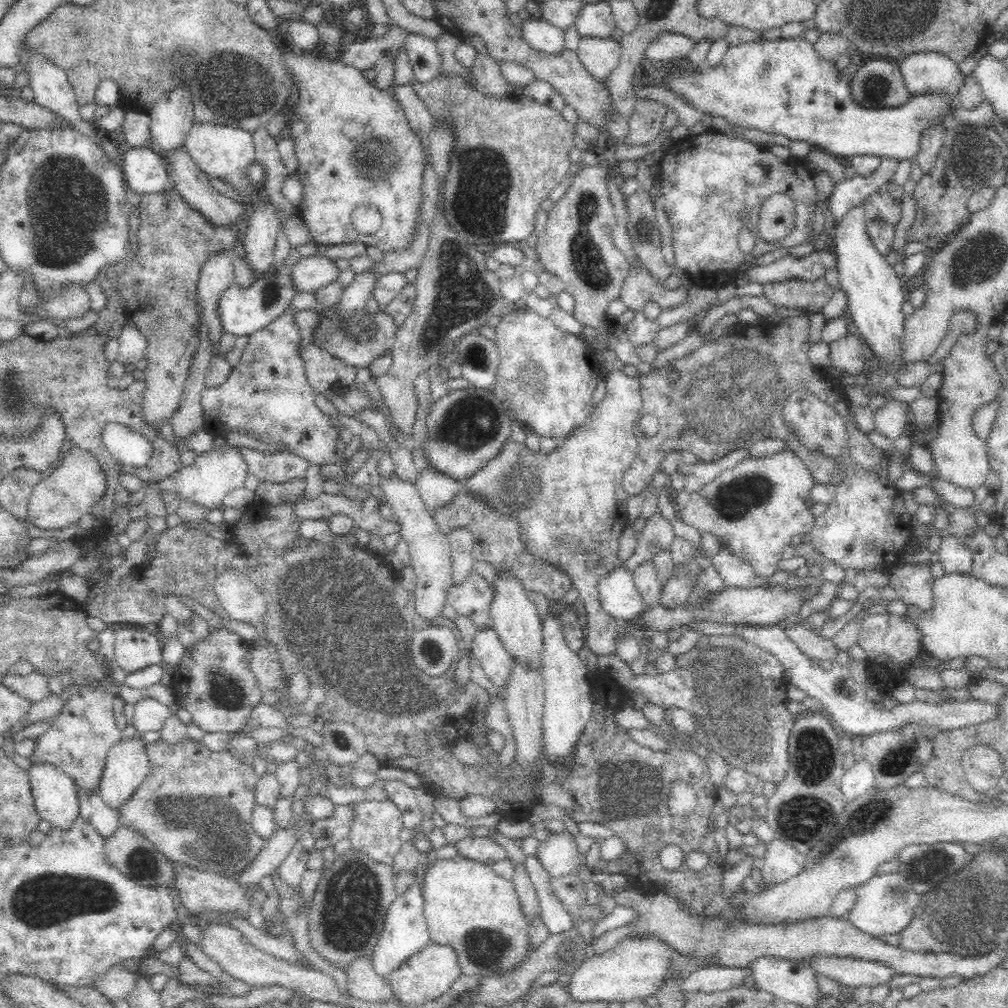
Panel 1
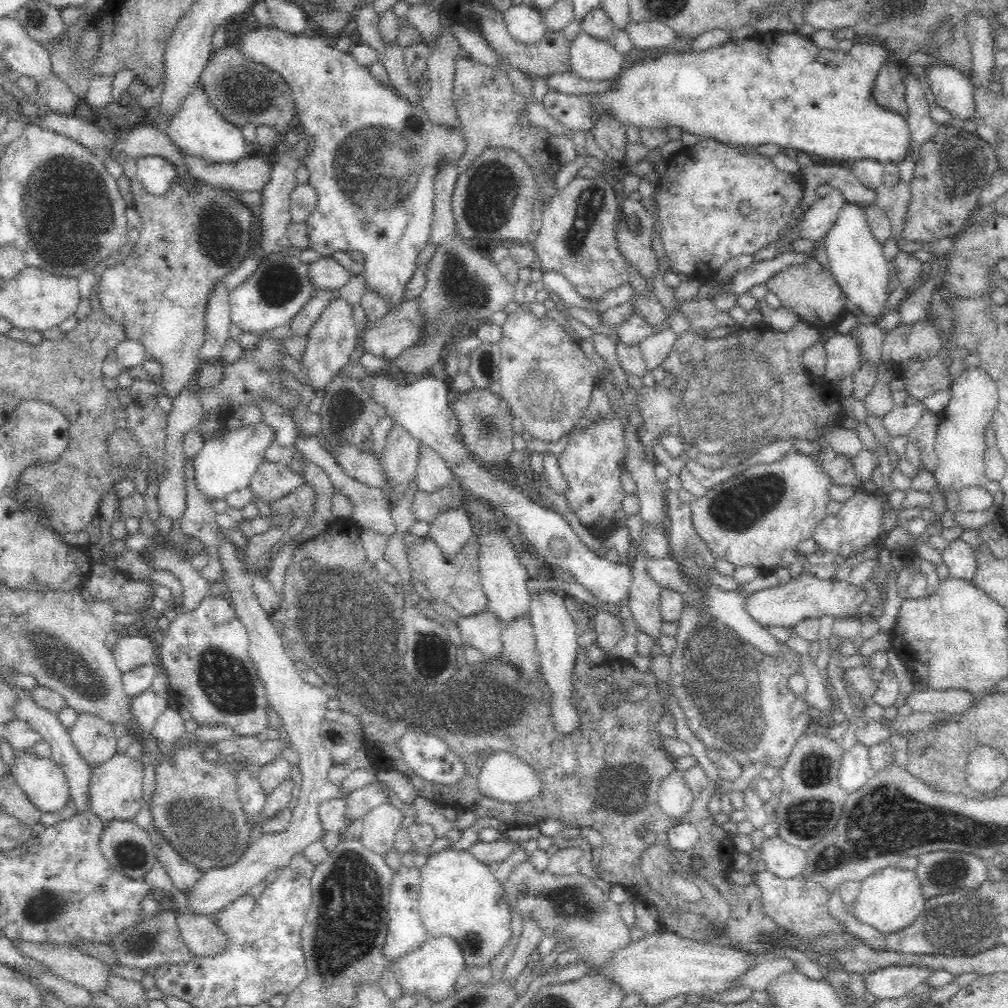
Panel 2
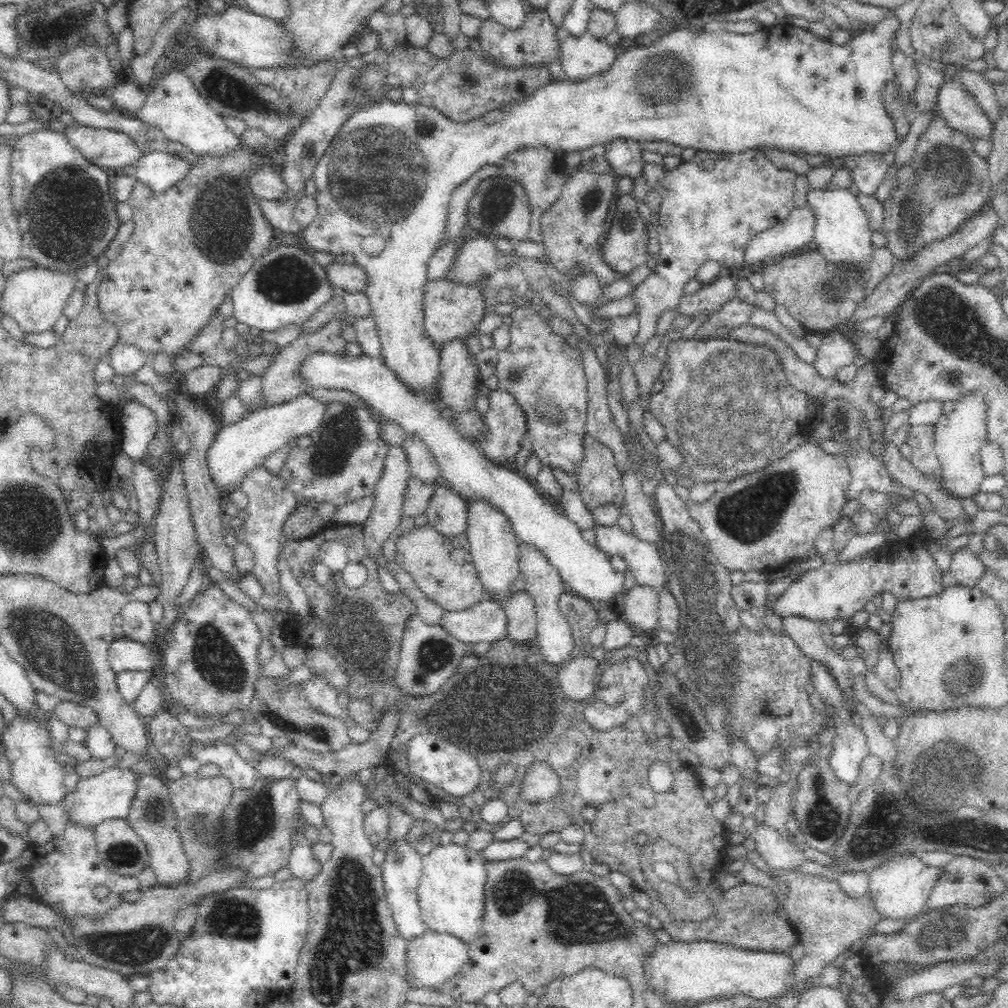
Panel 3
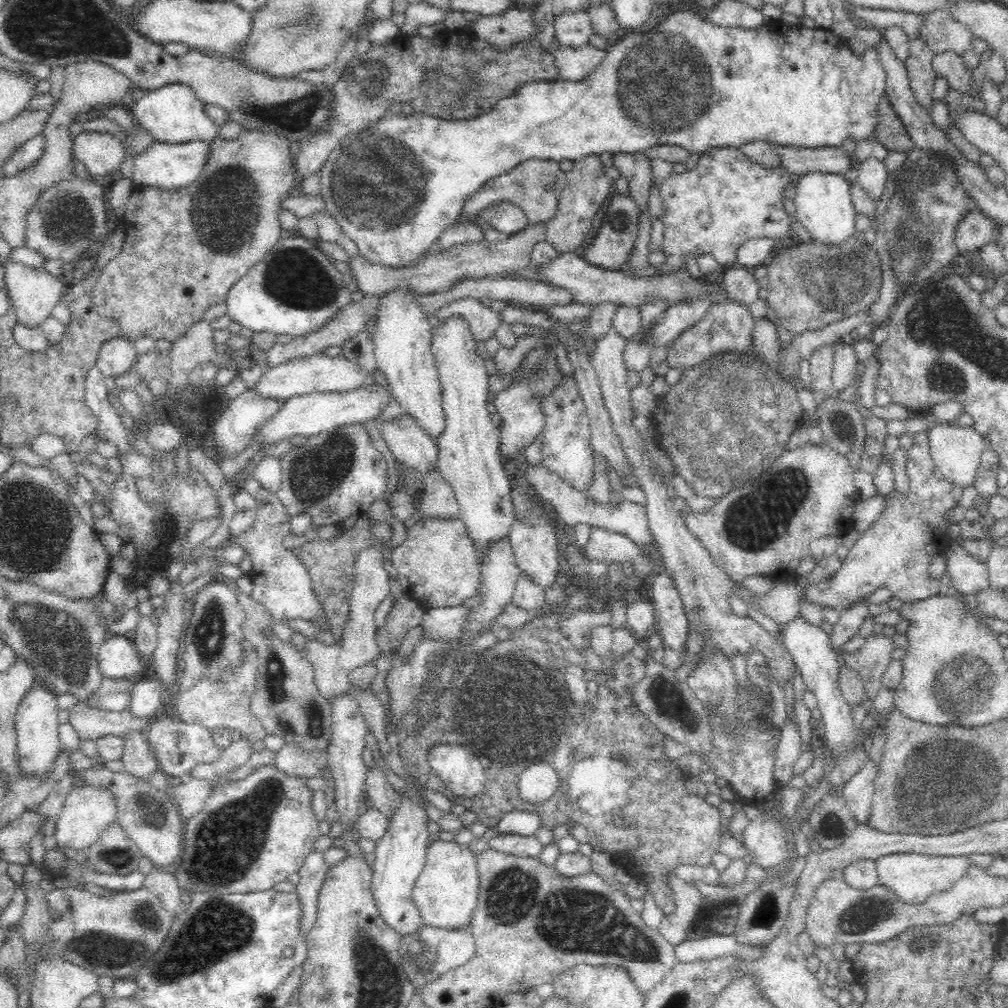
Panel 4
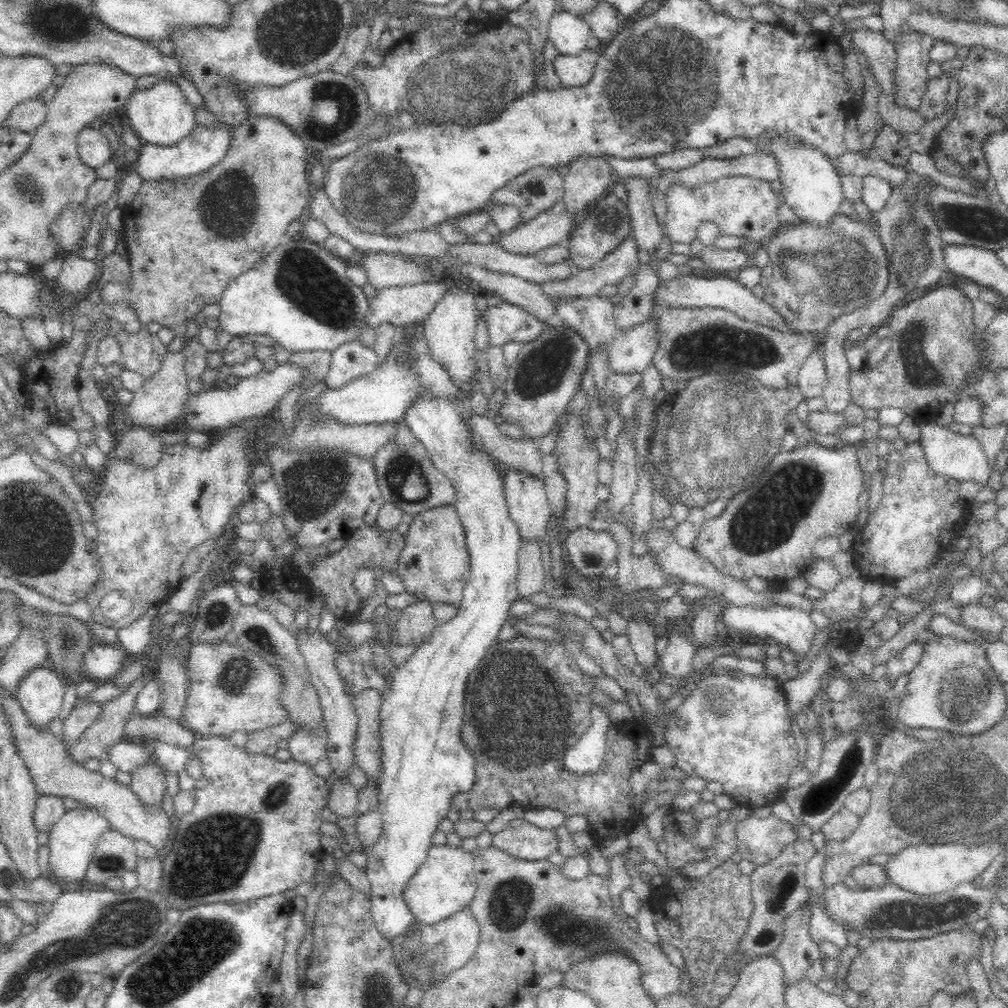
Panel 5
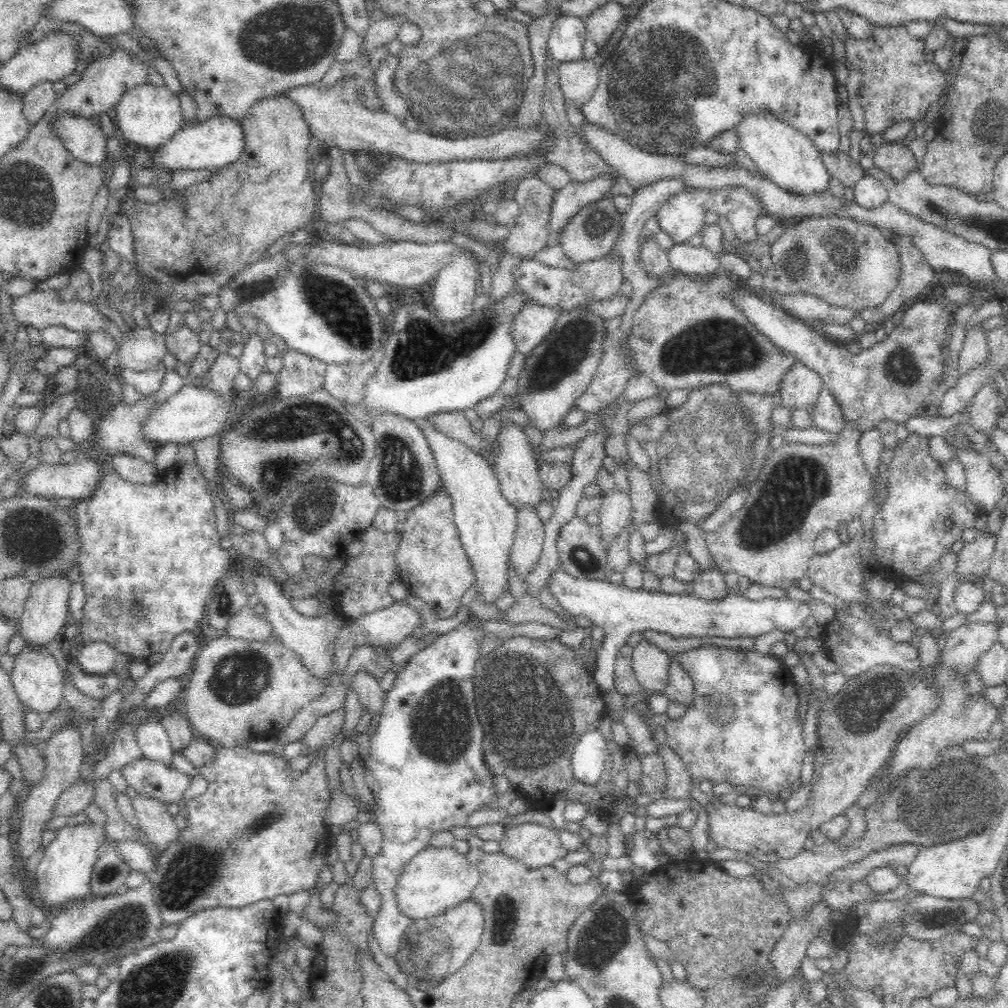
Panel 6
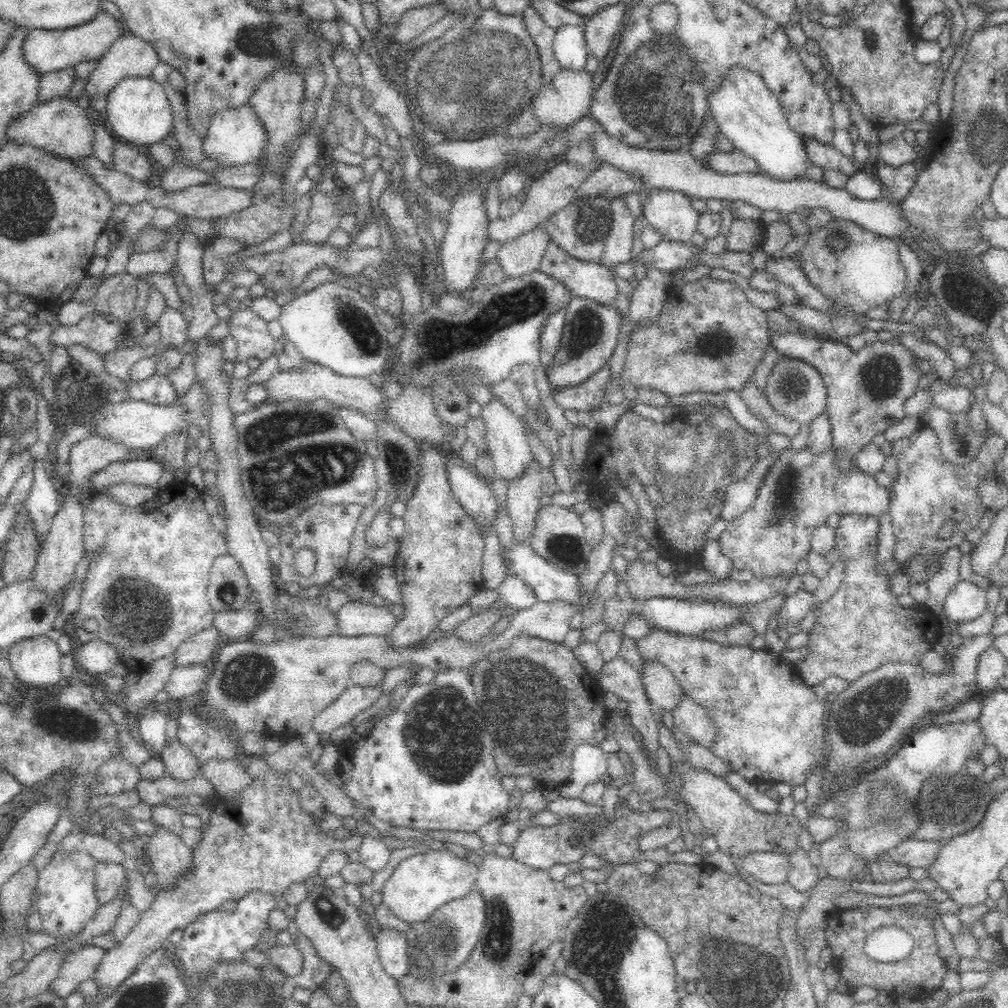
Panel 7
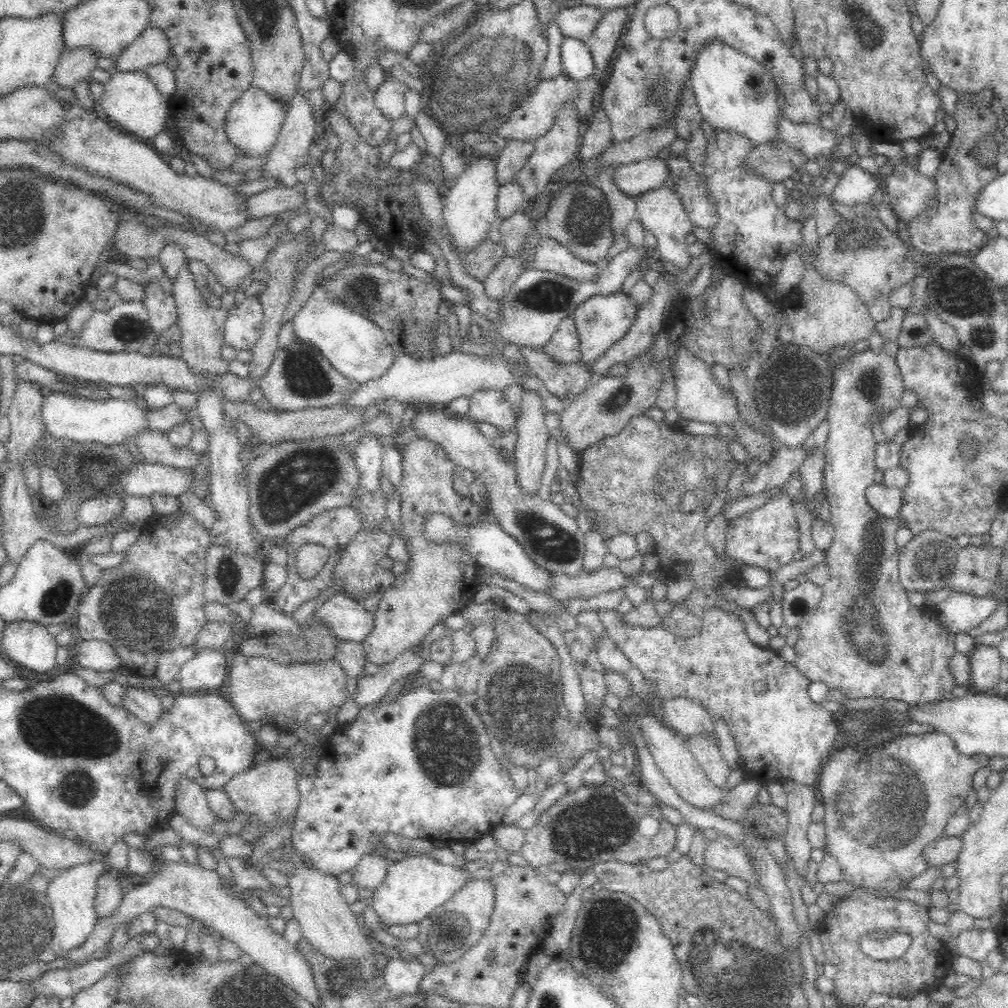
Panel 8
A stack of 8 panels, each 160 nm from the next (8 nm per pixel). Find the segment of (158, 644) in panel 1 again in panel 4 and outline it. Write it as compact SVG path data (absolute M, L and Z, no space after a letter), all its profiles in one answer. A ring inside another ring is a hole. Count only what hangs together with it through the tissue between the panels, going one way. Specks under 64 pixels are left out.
M111 635L98 654L100 671L106 679L131 679L149 669L125 635Z

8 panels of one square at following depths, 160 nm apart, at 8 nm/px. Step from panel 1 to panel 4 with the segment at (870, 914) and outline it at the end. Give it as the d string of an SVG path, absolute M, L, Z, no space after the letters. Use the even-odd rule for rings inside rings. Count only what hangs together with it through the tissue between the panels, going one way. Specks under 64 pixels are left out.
M918 853L888 854L875 861L878 885L904 905L922 905L934 894L950 890L974 866L968 856L934 857Z

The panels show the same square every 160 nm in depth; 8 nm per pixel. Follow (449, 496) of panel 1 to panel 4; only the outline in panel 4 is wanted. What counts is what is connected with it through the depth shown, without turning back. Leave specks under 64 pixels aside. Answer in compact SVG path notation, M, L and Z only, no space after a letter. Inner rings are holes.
M408 415L400 416L391 421L384 421L378 425L379 434L386 441L386 445L392 455L409 470L415 470L420 474L428 474L432 470L438 469L439 449L437 440L431 438L426 430L412 417Z

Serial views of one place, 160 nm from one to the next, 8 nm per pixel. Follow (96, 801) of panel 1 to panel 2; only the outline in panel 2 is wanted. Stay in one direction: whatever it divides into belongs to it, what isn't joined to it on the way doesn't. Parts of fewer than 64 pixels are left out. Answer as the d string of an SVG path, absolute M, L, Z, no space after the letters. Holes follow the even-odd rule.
M8 678L8 682L12 687L18 689L18 700L16 700L16 718L26 721L32 730L36 731L42 740L48 742L51 746L50 758L60 766L65 774L69 786L69 795L76 806L78 812L90 812L90 778L92 776L93 768L78 754L76 748L72 744L68 731L60 722L58 715L54 714L48 709L38 706L32 697L28 694L26 689L18 686L13 686L13 683Z

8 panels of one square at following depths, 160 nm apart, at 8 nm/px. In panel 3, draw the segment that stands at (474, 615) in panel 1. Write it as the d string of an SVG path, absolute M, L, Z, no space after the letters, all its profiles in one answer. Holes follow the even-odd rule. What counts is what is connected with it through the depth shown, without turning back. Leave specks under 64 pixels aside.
M426 524L416 527L397 538L395 556L400 567L410 573L416 586L428 599L434 601L445 611L466 610L485 600L485 590L469 554L467 534L456 538L446 538Z

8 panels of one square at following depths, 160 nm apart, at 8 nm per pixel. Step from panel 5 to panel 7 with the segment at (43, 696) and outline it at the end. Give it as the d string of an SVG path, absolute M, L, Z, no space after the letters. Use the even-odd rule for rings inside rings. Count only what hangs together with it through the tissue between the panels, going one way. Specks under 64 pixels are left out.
M46 635L22 640L9 648L8 660L23 688L52 690L64 684L61 676L61 654L57 643Z

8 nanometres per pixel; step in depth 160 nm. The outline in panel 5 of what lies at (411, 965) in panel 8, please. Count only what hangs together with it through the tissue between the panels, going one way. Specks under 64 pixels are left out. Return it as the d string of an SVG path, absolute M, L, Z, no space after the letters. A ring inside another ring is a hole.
M420 395L409 405L402 421L412 435L425 447L432 463L446 474L456 491L454 506L466 533L470 553L471 573L464 588L456 616L440 624L432 636L416 649L414 654L391 675L390 686L381 691L380 759L382 776L378 782L378 810L383 822L379 842L366 849L368 864L364 868L370 882L371 914L378 931L393 940L406 933L415 917L405 902L404 890L416 874L433 846L432 835L440 822L448 817L454 796L464 797L474 786L475 760L458 733L462 726L462 696L469 674L484 659L495 644L495 638L510 616L512 602L516 602L519 552L522 539L516 524L510 519L503 493L503 481L491 458L476 451L473 440L465 433L456 405L444 396Z

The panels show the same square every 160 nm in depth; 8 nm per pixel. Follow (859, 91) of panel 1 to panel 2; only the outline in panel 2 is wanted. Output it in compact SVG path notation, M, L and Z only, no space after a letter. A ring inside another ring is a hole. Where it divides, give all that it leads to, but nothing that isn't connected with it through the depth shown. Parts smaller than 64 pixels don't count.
M898 61L885 62L878 73L871 90L871 98L878 106L906 115L906 73Z

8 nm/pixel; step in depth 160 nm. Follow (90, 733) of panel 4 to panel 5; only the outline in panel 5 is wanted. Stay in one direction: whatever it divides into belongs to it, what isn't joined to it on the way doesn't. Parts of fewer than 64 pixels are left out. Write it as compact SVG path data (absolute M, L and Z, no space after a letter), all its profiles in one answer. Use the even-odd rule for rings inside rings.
M132 713L124 723L123 734L129 738L149 737L170 745L186 745L186 747L192 747L196 737L194 732L164 714L144 716Z

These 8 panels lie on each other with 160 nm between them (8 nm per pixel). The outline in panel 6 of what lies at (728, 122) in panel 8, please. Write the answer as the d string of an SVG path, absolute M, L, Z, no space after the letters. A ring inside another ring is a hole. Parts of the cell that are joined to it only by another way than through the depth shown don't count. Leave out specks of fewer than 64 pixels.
M768 113L748 114L735 130L742 150L758 167L759 173L776 186L800 198L822 196L830 190L831 175L824 165L823 155L802 131Z

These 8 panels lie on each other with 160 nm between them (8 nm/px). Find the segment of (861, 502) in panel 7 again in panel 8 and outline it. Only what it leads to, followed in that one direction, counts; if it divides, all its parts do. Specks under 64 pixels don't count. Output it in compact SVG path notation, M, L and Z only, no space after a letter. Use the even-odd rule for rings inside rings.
M872 483L865 492L865 499L874 513L887 520L896 520L902 506L903 490L882 483ZM785 486L776 490L765 499L766 501L755 510L746 512L727 526L725 536L726 552L730 558L736 559L740 563L748 566L758 566L766 571L778 570L779 566L784 566L794 561L794 554L798 552L798 538L800 538L800 526L798 518L794 515L794 504L802 504L807 507L818 519L818 508L826 502L824 490L812 496L812 503L808 503L807 495L801 490L797 496L790 496L786 492Z

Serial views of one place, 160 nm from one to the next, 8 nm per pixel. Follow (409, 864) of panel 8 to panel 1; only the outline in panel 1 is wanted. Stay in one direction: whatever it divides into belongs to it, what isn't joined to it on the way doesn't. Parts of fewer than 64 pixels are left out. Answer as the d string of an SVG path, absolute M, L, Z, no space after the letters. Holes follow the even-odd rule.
M466 858L460 861L439 860L426 874L422 894L423 914L428 924L431 942L448 945L455 950L462 975L485 976L492 973L512 972L534 952L528 936L529 921L513 883L498 876L489 865Z

